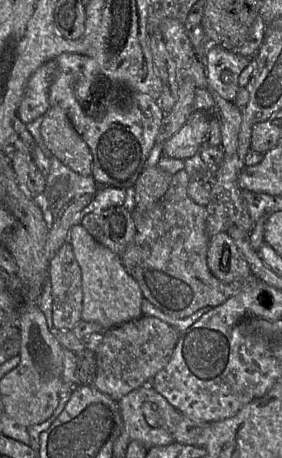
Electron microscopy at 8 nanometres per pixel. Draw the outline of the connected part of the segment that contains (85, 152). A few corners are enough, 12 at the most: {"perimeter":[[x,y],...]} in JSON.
{"perimeter":[[60,107],[40,131],[53,157],[92,175],[91,151]]}

